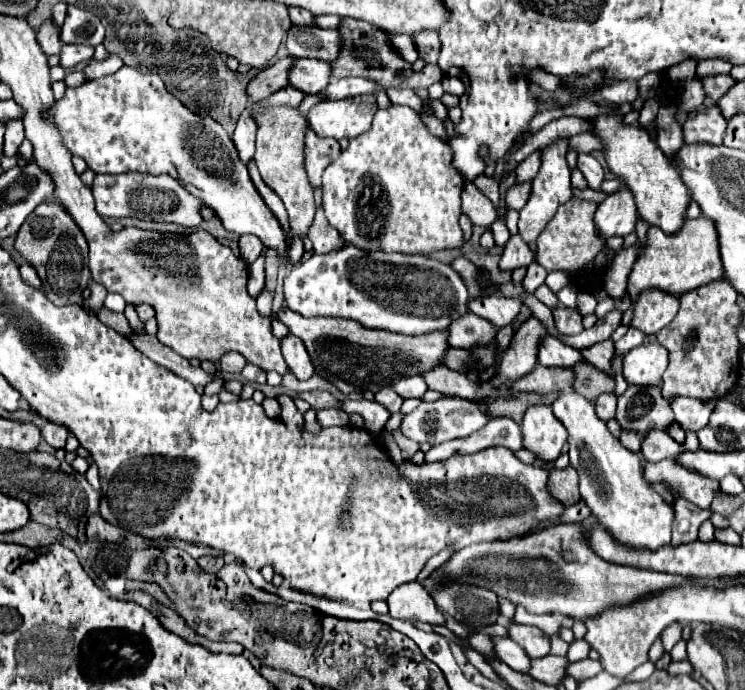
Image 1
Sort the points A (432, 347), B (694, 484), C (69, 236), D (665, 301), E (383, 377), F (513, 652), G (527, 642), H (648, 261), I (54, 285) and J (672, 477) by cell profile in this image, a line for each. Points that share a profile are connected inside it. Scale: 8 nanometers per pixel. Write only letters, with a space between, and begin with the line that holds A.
A E
B J
C I
D
F
G
H

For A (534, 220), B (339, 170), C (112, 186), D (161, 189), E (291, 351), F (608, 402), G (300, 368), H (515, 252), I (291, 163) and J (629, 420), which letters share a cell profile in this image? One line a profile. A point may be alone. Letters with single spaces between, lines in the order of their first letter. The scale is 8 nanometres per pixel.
A
B
C D
E G
F
H
I
J

